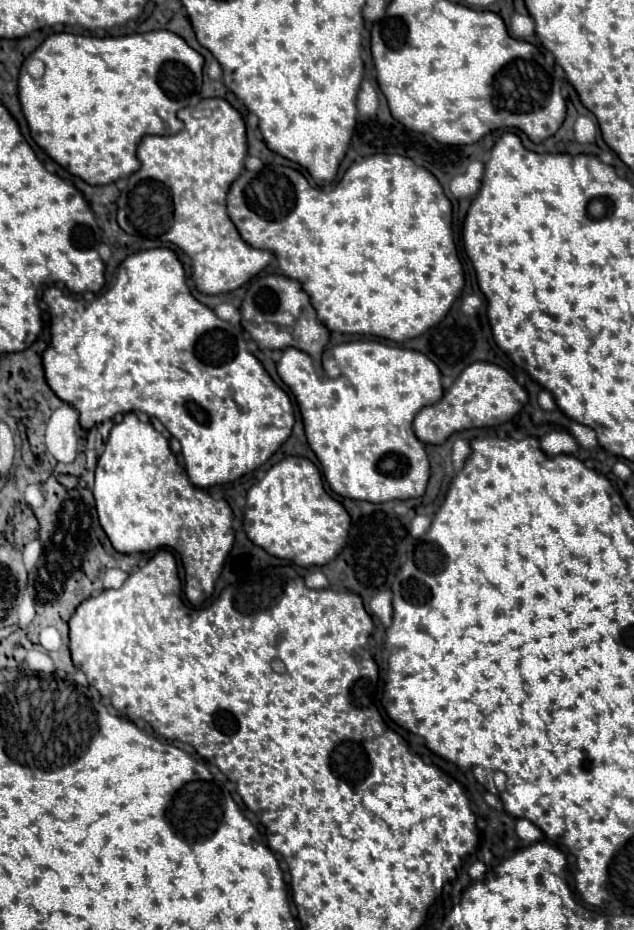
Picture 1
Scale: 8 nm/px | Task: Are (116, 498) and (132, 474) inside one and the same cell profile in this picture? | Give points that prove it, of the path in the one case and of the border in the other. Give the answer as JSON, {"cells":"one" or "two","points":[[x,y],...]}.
{"cells":"one","points":[[119,484]]}

